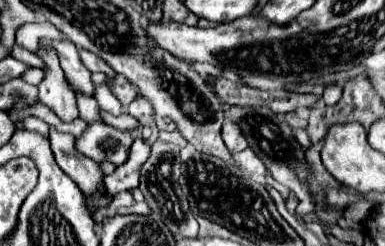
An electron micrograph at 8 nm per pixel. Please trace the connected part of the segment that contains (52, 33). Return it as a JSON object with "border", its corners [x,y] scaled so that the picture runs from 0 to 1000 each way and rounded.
{"border":[[[99,77],[99,85],[88,85],[88,93],[62,93],[62,102],[52,102],[47,118],[42,118],[42,167],[52,175],[52,183],[62,183],[73,207],[94,207],[94,191],[99,191],[99,167],[109,159],[109,150],[130,150],[130,159],[161,159],[166,142],[156,134],[156,126],[140,102],[125,102],[119,85],[109,85],[109,77]]]}

